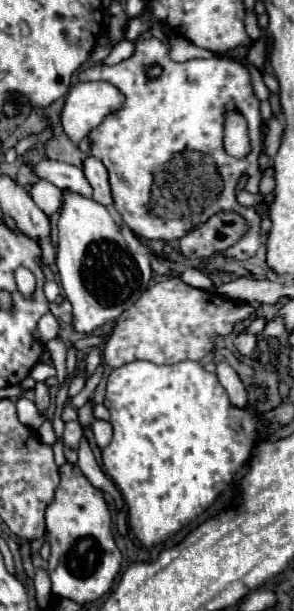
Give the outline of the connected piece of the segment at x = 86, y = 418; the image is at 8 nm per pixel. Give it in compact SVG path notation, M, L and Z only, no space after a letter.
M88 401L84 407L78 409L78 421L84 429L90 429L92 427L92 421L94 421L94 413L92 413L92 401Z

